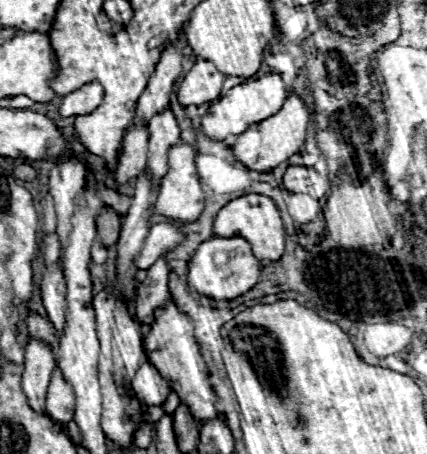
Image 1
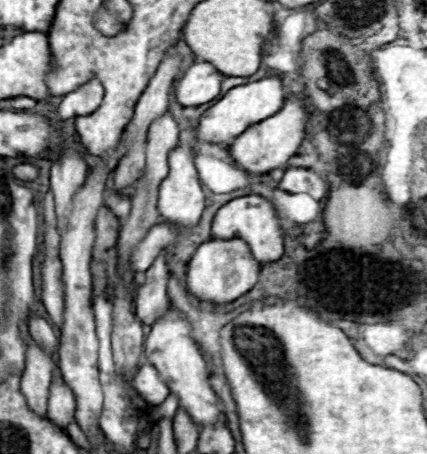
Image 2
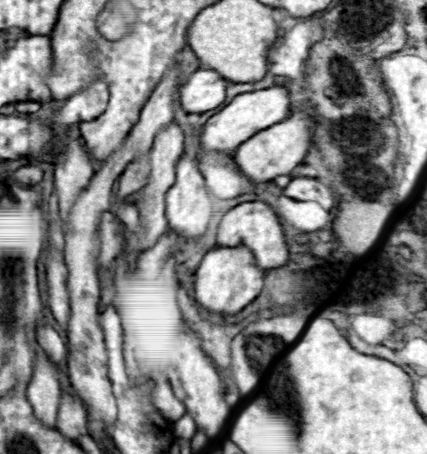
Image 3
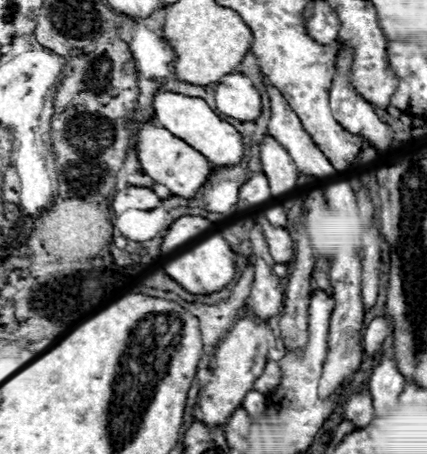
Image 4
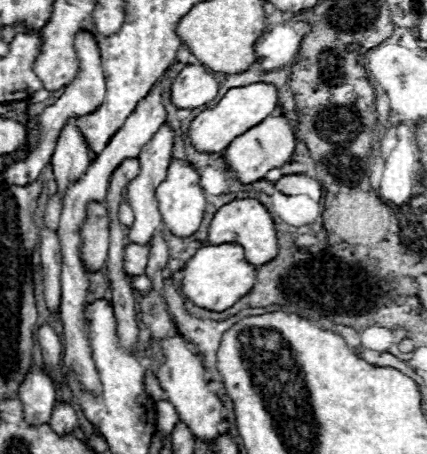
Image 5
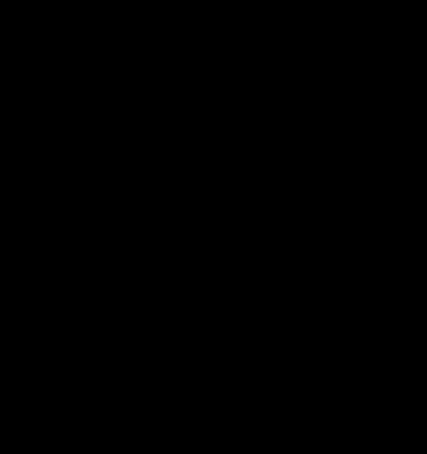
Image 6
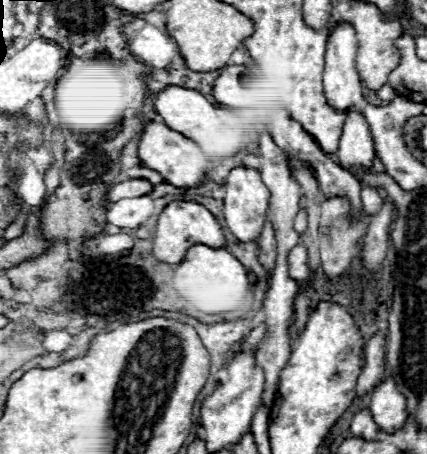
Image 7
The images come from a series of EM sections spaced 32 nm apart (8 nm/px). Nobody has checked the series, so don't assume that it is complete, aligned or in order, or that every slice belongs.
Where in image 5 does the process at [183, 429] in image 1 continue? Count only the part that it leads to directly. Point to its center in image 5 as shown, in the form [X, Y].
[183, 445]

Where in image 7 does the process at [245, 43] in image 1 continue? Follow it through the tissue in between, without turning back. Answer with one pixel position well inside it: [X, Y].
[207, 31]

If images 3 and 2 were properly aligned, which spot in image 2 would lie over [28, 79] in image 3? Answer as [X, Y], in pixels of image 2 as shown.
[24, 75]

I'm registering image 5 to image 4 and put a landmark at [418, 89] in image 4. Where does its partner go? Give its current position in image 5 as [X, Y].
[16, 76]

